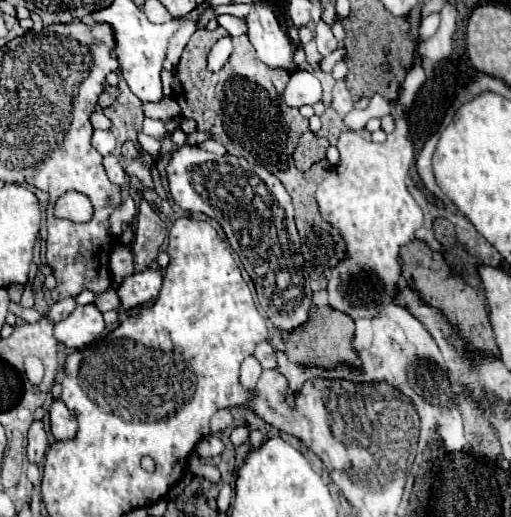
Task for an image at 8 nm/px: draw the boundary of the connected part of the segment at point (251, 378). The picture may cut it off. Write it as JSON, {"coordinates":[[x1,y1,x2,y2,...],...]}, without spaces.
{"coordinates":[[248,356,248,358,242,362,242,366,240,366,240,382,242,382,242,386,244,386,250,394,254,392,260,374,262,374,262,368,260,368,258,360,256,360,254,356]]}

